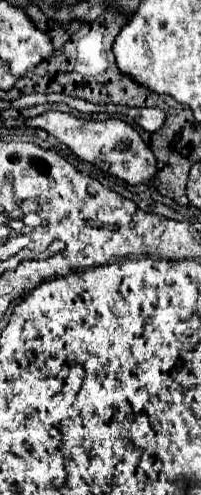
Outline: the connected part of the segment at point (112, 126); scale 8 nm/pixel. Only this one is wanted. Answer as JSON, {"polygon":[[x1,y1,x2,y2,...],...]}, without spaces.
{"polygon":[[47,111,47,113,39,115,39,117,25,119,25,125,45,129,47,133,55,135,63,145,67,145,79,159,97,165,99,169,123,179,129,185,147,183,157,173,157,161,155,161,153,151,139,137,135,127,131,127,129,123,125,123,121,119,87,121,87,119,77,119,77,117,69,115,69,113]]}

